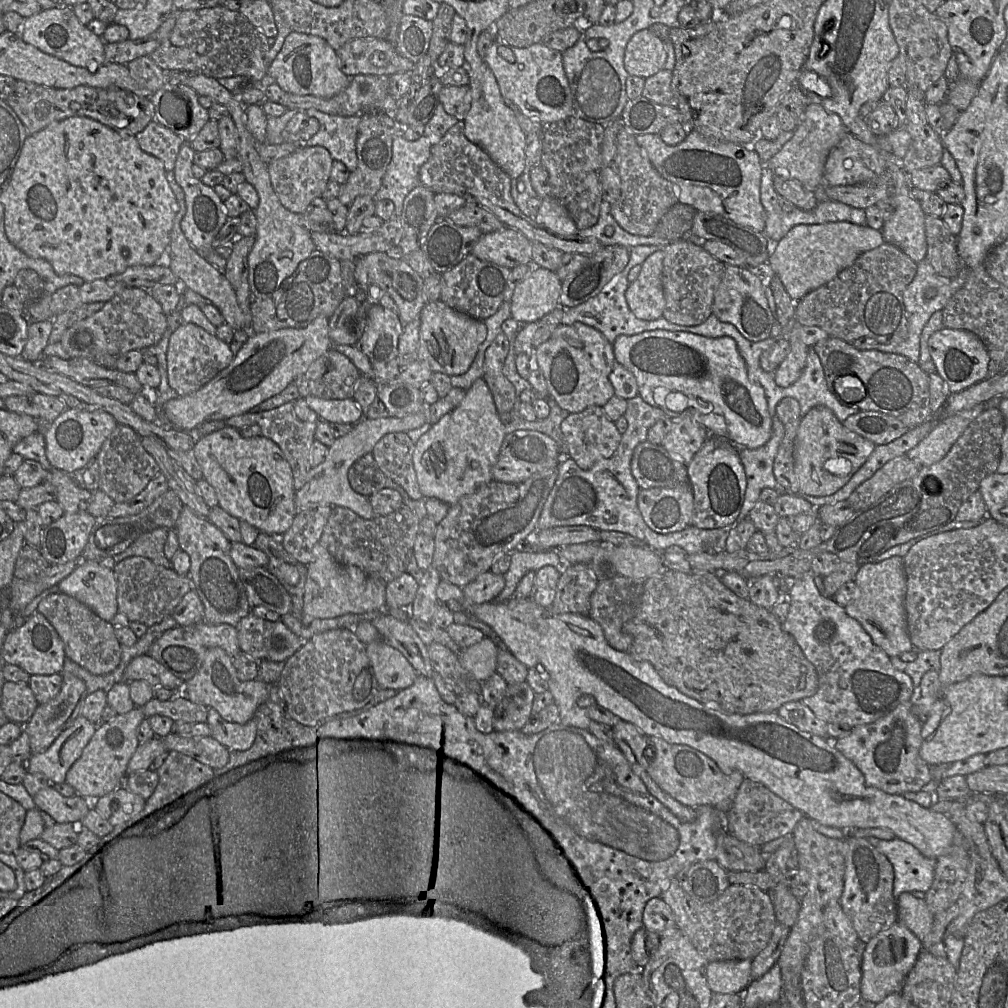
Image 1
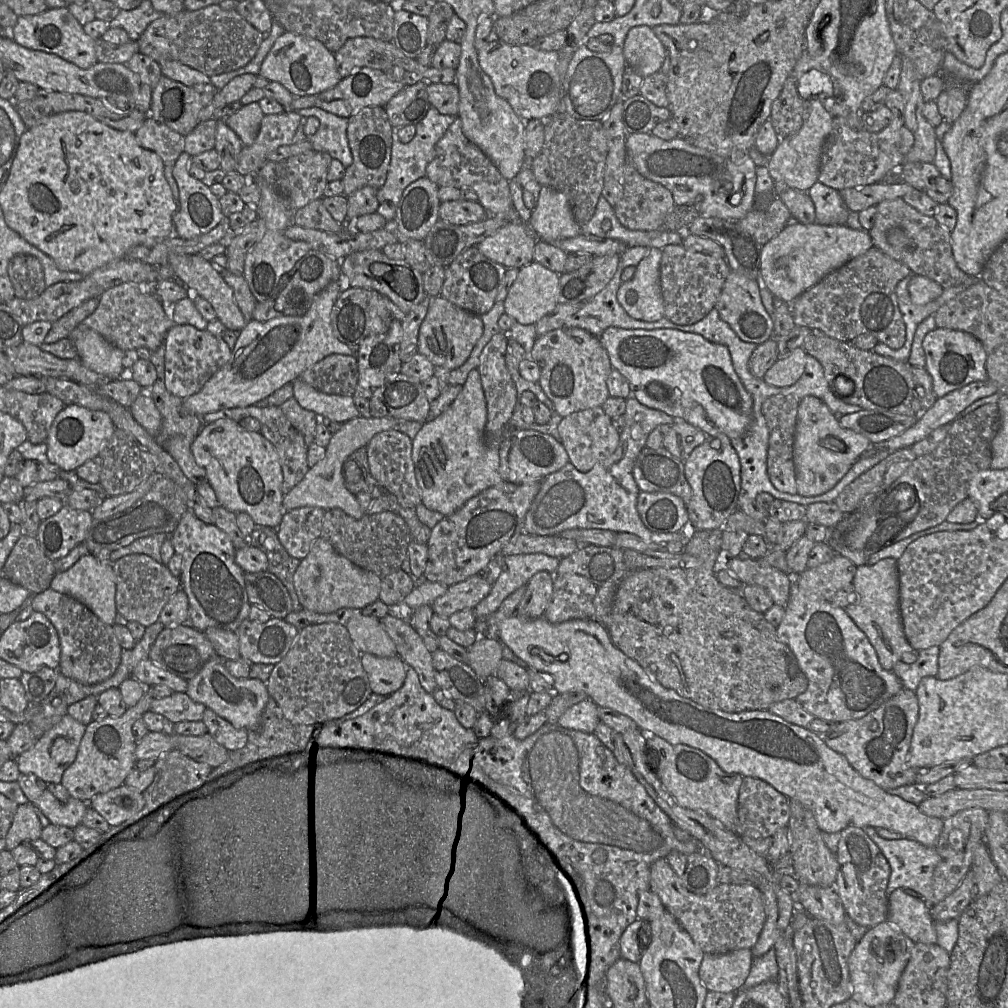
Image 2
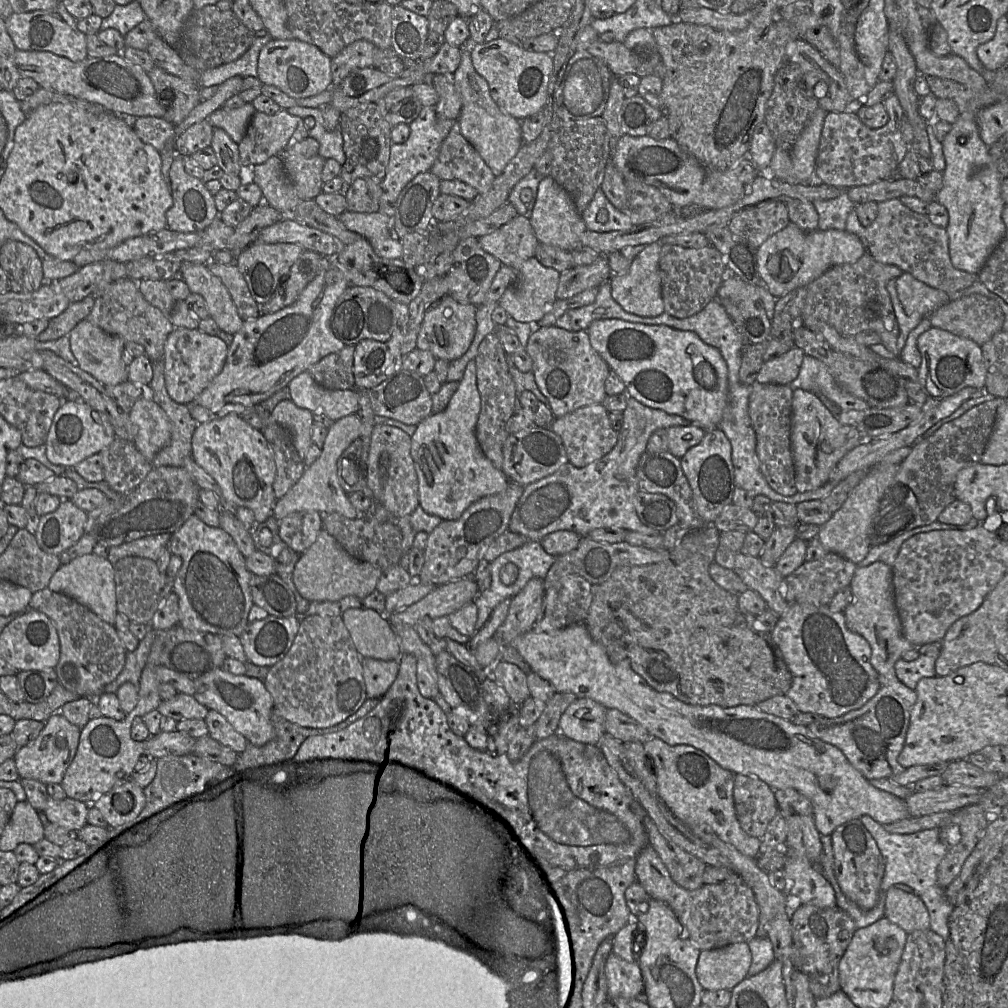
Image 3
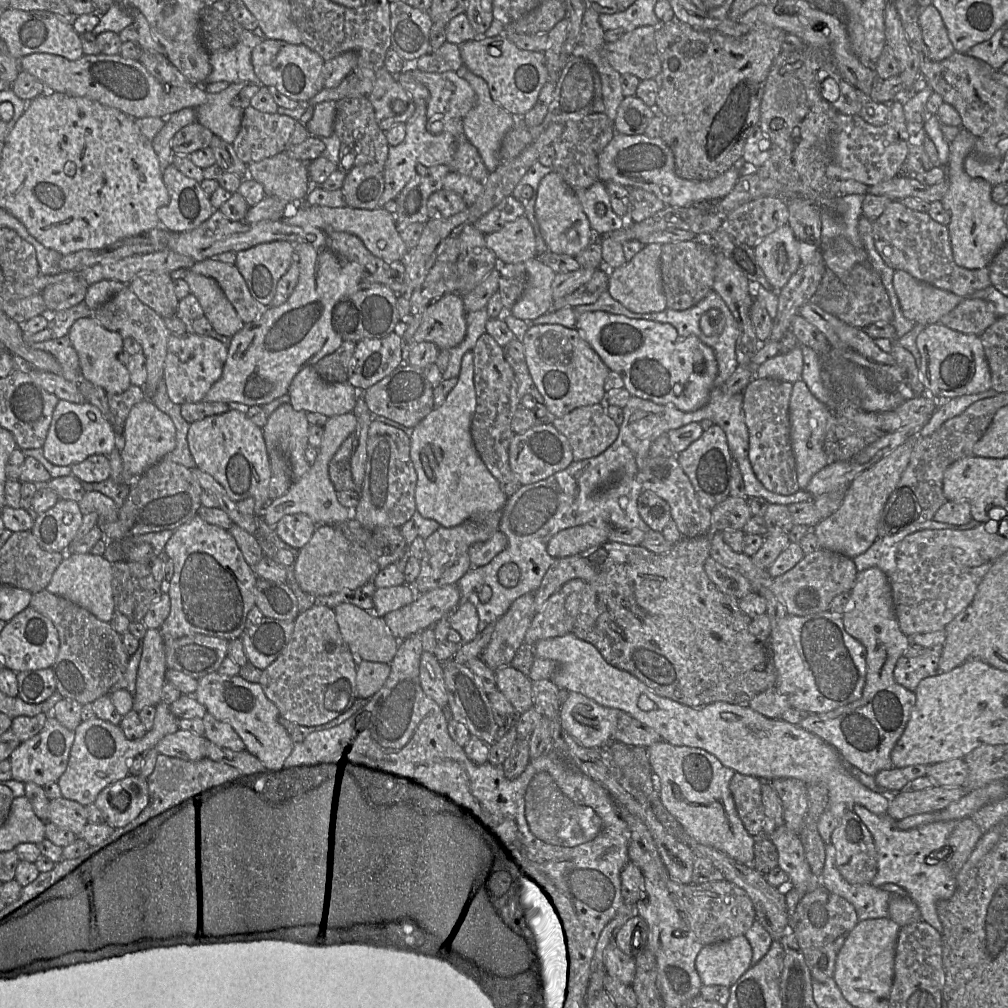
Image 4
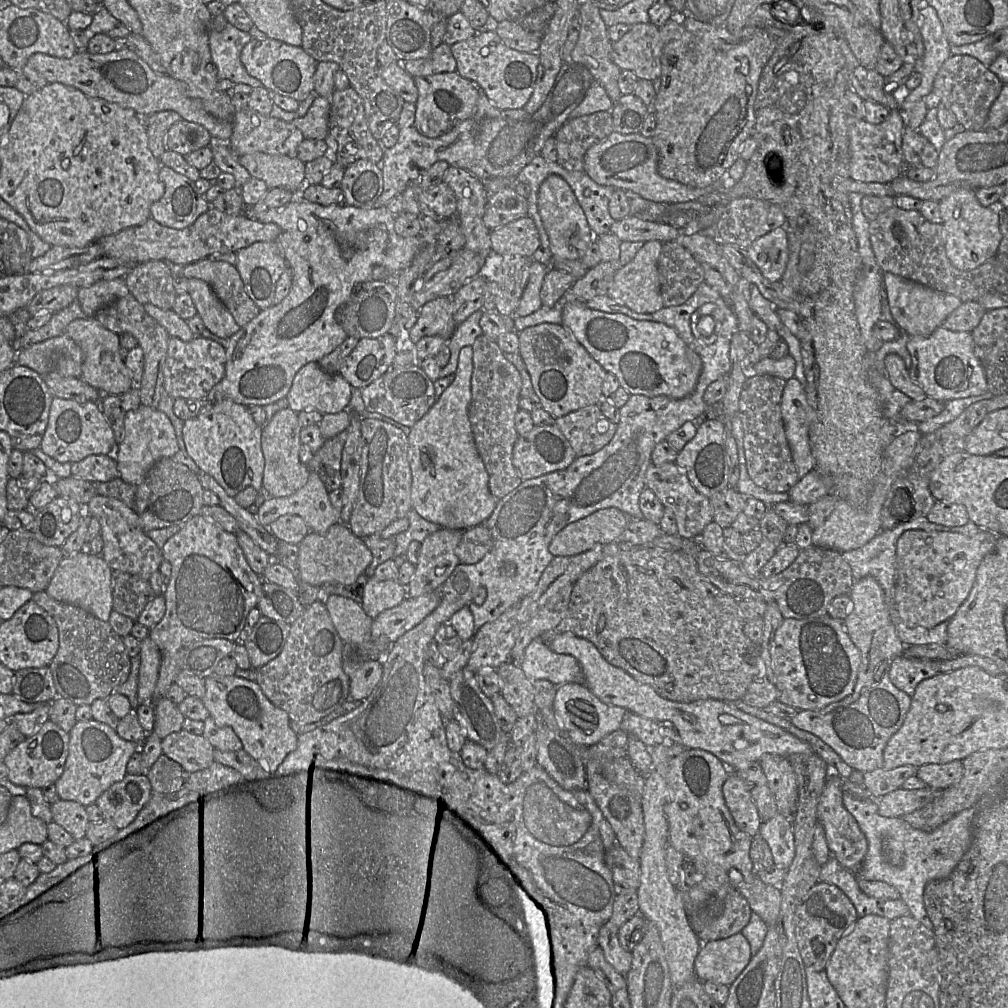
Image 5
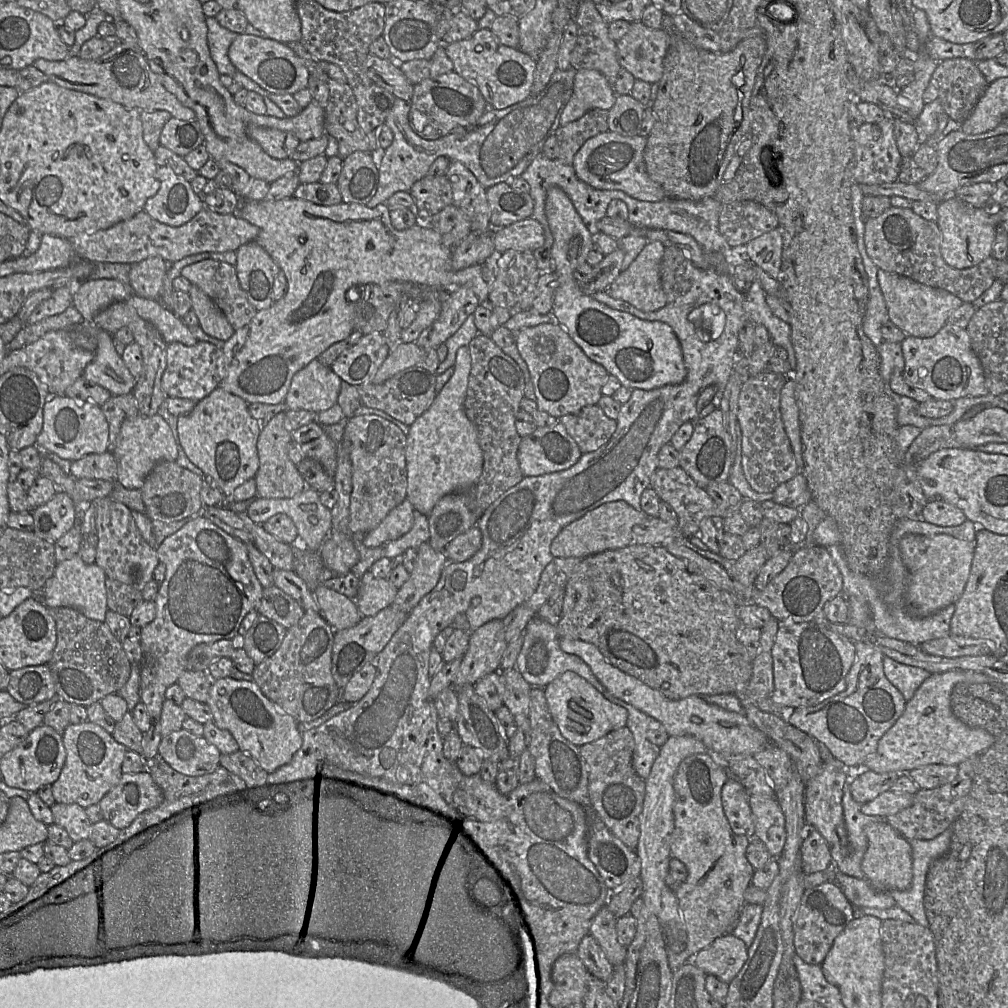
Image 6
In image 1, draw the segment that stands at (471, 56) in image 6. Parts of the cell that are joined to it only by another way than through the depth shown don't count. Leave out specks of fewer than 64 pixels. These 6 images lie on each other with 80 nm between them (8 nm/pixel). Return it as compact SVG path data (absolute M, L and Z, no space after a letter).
M496 39L483 60L496 78L502 97L514 103L526 117L544 124L574 116L573 97L561 52L542 43L518 48Z

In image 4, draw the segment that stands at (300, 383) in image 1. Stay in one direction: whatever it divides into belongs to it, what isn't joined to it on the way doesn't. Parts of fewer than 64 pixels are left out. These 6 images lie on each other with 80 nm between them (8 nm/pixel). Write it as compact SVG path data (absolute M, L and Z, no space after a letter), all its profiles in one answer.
M343 341L333 353L321 358L314 366L319 376L330 383L348 381L348 365L357 342Z

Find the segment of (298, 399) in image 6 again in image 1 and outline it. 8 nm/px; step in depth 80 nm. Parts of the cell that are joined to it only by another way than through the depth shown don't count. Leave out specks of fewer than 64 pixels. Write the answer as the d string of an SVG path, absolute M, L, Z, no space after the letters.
M309 395L304 397L304 400L321 420L327 422L355 424L364 417L360 406L353 398L323 399Z

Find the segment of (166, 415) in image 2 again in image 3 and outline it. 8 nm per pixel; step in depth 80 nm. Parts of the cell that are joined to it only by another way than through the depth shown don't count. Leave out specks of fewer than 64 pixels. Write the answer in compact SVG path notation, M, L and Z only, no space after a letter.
M164 357L153 362L153 379L149 384L151 399L167 414L171 422L170 443L154 457L153 467L183 467L185 459L192 456L192 436L198 422L191 416L189 406L175 402L165 385Z

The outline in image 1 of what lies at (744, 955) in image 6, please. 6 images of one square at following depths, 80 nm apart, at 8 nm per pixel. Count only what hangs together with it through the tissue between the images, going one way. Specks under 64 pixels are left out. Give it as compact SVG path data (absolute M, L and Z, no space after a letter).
M752 960L709 962L706 967L707 984L713 993L741 994L751 982Z

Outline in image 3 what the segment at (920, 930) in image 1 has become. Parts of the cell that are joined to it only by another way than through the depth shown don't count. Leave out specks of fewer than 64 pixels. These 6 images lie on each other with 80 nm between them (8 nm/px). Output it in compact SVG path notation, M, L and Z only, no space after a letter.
M896 887L886 891L885 918L907 934L930 929L930 916L921 898Z

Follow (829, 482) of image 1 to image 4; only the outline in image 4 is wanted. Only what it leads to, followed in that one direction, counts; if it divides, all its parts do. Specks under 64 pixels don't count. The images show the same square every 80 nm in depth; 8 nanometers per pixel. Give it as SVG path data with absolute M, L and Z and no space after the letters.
M802 380L792 385L789 401L790 444L795 457L798 486L805 490L811 478L830 461L824 451L824 438L833 425L833 411L819 401Z

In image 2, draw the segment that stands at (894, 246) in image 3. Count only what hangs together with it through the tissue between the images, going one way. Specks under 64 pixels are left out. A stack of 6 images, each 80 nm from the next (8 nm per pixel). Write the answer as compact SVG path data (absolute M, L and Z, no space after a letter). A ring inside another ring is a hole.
M902 198L885 200L876 205L876 220L869 232L873 247L889 257L902 262L912 272L938 283L943 289L960 285L970 276L963 272L954 259L950 232L941 226L933 216L925 216L908 205ZM892 228L901 228L914 242L913 250L903 250L889 244L887 233Z

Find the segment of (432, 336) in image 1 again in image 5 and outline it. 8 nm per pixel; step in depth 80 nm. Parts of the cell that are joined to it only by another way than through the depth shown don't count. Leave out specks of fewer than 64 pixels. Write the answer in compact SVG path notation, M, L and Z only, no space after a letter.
M438 297L422 306L416 323L409 331L409 338L414 344L425 336L450 339L457 326L453 319L452 297Z

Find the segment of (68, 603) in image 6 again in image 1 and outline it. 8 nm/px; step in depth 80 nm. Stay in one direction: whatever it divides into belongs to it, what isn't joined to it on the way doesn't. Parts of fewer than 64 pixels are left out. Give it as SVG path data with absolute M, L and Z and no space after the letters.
M80 560L73 572L57 587L59 593L76 598L107 622L118 612L117 583L113 570L99 562Z

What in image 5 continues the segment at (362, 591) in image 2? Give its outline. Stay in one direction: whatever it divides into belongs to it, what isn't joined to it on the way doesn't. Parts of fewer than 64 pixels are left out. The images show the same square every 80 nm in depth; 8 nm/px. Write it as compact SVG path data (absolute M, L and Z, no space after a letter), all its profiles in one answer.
M336 523L322 534L309 532L299 543L299 575L302 581L313 586L326 583L352 584L365 572L371 561L371 551L364 541L344 523Z

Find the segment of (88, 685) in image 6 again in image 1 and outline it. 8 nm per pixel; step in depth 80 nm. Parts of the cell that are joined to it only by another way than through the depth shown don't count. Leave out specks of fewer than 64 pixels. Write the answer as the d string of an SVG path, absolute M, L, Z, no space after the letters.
M52 593L37 606L61 638L65 656L94 675L112 672L121 660L121 644L116 638L115 627L100 618L87 605L64 593Z

